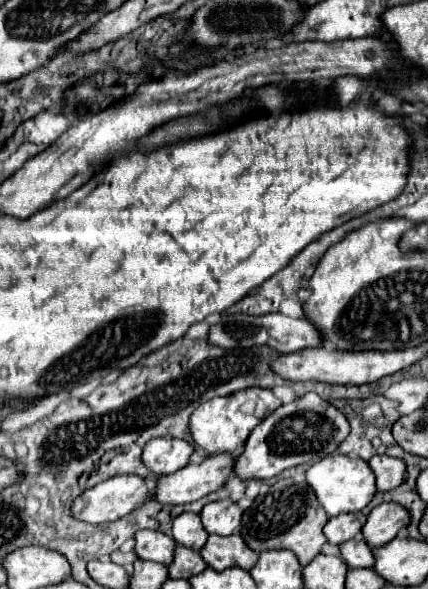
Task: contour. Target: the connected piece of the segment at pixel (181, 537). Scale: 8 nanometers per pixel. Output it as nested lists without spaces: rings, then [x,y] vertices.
[[[181,513],[173,521],[173,539],[179,545],[185,545],[189,549],[199,551],[207,541],[207,531],[201,525],[201,517],[197,513]]]

